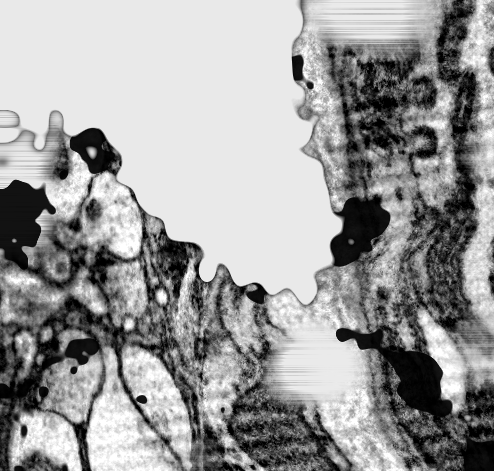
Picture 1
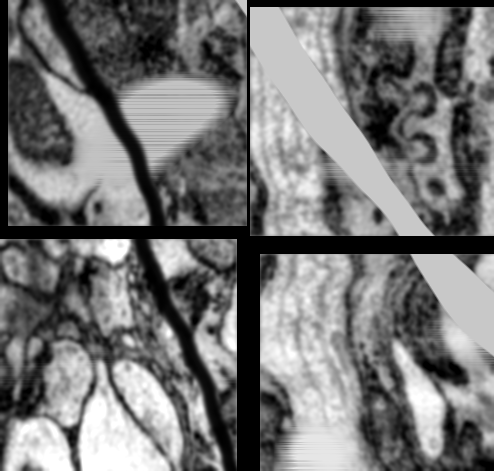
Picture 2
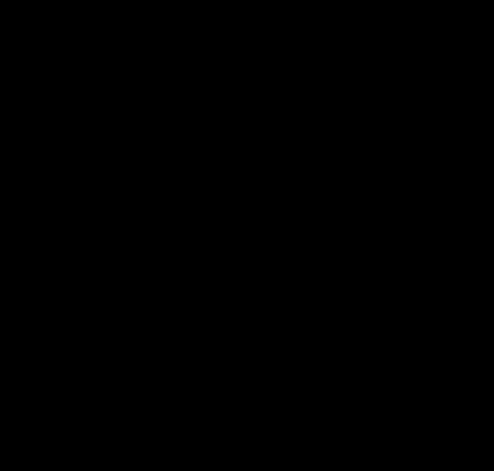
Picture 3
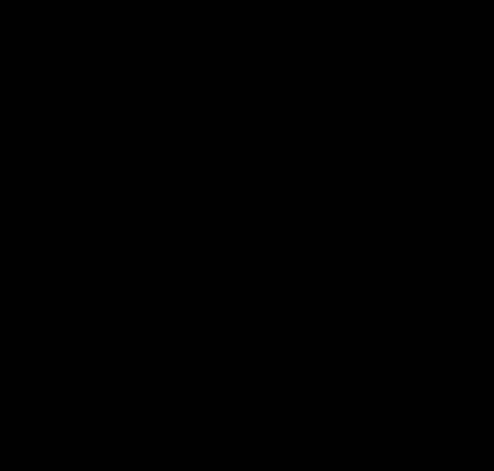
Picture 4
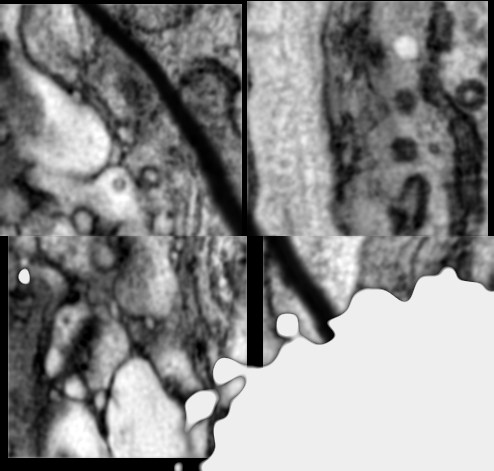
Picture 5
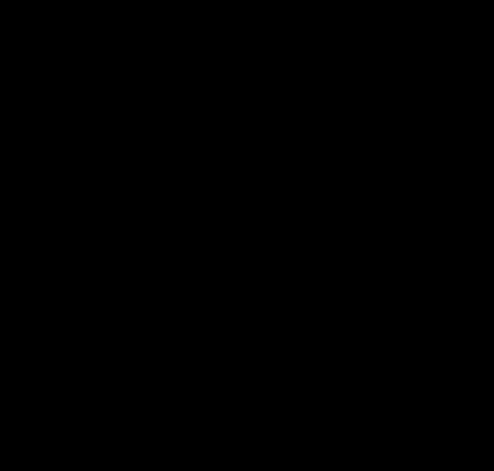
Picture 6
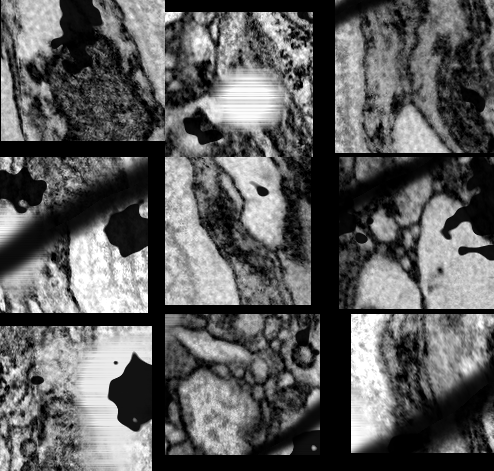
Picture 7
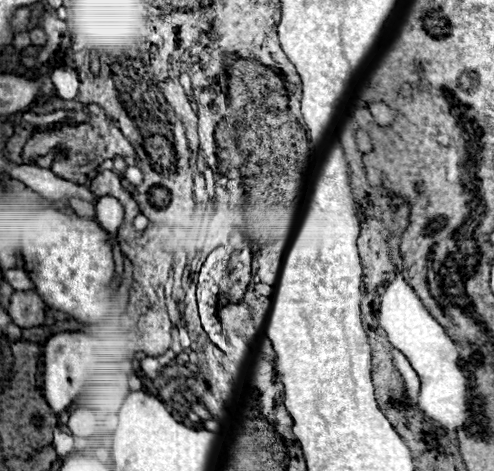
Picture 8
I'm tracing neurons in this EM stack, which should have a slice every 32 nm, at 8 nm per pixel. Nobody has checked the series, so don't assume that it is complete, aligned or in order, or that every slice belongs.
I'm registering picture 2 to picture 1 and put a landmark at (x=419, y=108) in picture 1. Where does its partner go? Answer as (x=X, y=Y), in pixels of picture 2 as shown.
(x=419, y=114)

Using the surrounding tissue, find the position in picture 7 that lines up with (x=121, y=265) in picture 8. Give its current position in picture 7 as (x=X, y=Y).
(x=269, y=417)

